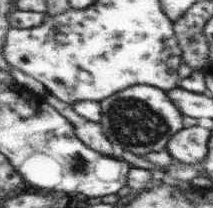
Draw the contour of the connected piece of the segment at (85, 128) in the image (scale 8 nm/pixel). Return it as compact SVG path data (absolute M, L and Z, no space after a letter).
M46 94L44 100L54 109L58 110L72 125L74 125L76 137L90 149L98 150L107 156L116 156L117 150L113 143L104 135L101 122L90 121L79 113L76 113L69 103L66 103L50 94Z

